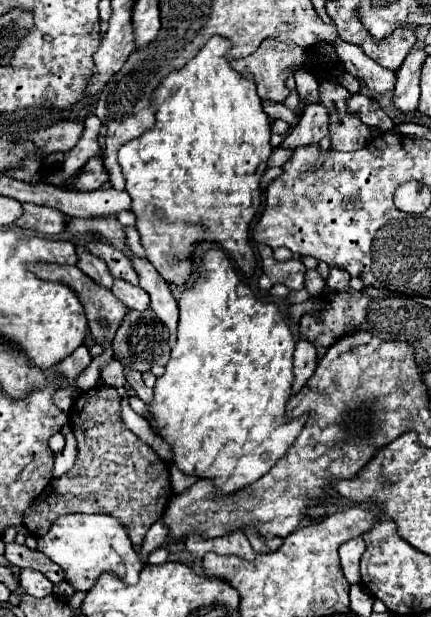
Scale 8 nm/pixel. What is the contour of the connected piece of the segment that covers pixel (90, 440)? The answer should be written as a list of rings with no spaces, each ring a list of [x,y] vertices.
[[[94,386],[82,392],[68,412],[70,428],[78,442],[78,456],[72,470],[52,480],[24,514],[24,526],[32,536],[42,536],[48,526],[64,514],[102,512],[120,518],[130,532],[132,544],[140,550],[144,534],[162,516],[172,492],[166,462],[120,420],[120,394],[112,386]]]

